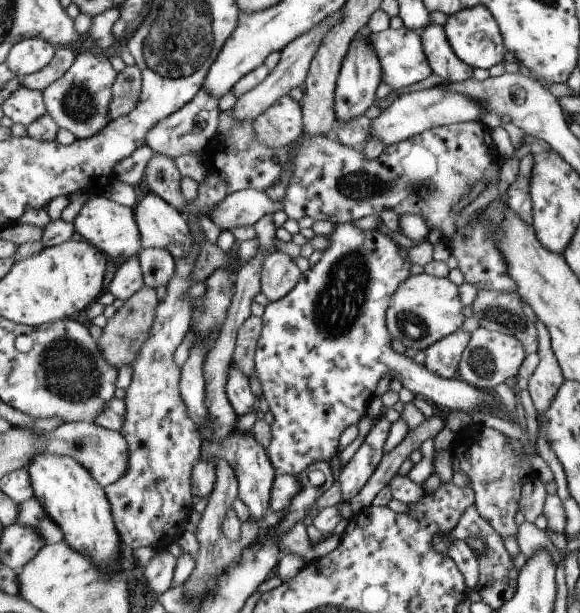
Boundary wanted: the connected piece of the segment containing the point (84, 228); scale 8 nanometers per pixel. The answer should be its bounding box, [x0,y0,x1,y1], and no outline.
[74,191,143,261]

